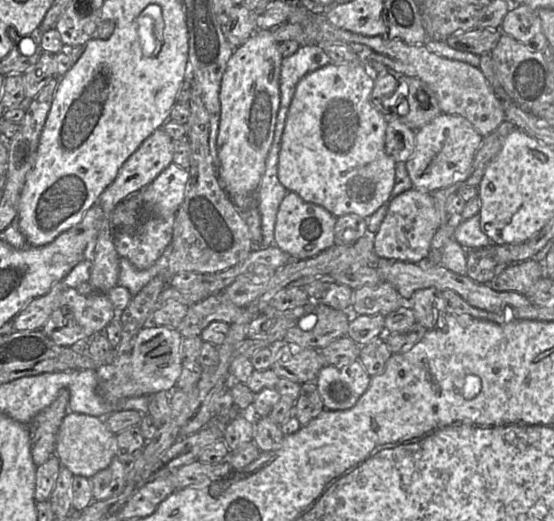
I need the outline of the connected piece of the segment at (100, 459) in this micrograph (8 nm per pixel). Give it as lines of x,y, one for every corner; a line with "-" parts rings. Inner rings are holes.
69,412
59,427
55,454
61,465
69,469
74,476
91,479
96,473
107,468
118,455
117,437
109,430
103,418

